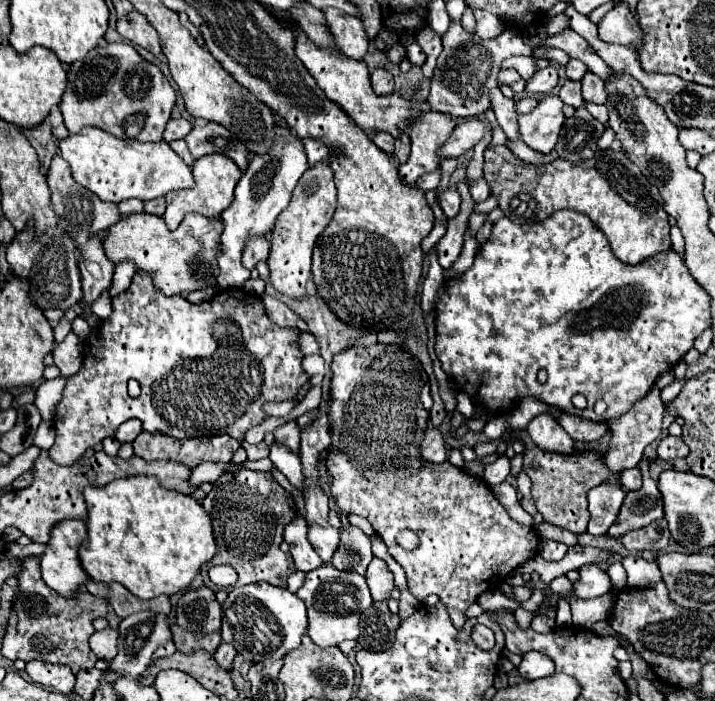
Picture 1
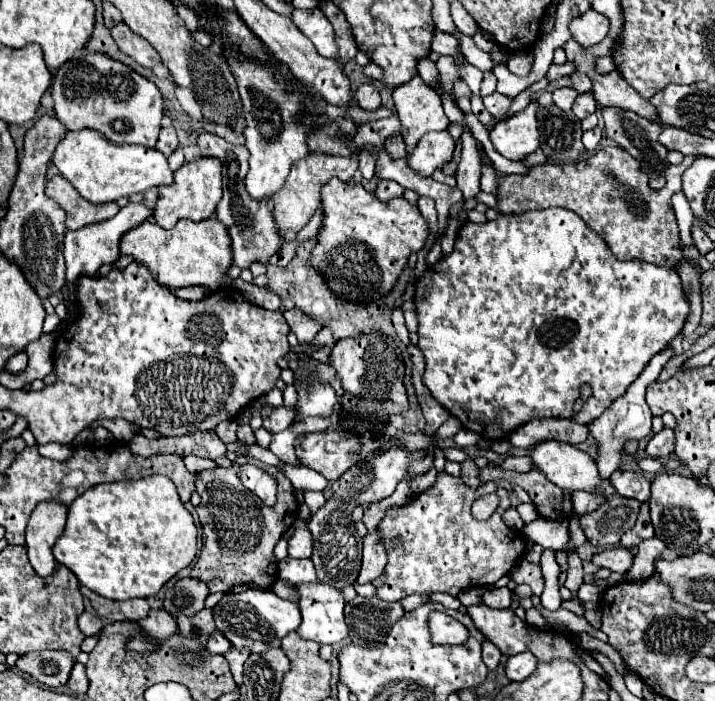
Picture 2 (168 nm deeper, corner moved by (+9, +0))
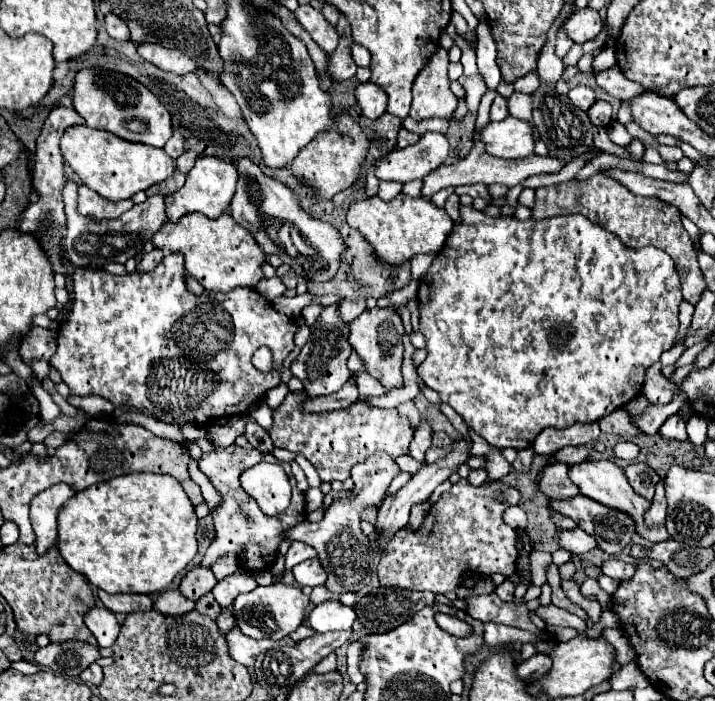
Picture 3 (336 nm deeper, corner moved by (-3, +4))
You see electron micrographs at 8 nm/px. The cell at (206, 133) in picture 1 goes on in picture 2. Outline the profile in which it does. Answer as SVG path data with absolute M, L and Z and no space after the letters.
M204 132L198 136L198 148L202 150L202 156L212 156L222 160L224 196L222 196L222 202L216 206L216 218L228 228L232 236L234 264L240 268L248 268L252 262L268 262L274 256L274 252L280 252L284 238L280 238L280 232L276 232L276 222L272 212L268 210L268 200L260 202L254 198L248 198L248 192L244 190L244 174L248 172L246 146L234 146L220 136Z

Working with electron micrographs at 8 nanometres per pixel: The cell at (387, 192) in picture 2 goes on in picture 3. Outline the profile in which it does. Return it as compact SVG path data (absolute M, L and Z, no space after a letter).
M380 182L378 196L382 200L394 200L402 192L402 182Z

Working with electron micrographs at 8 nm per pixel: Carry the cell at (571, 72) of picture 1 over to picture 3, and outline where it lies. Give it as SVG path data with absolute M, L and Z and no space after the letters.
M618 66L600 70L600 72L596 72L594 76L596 76L596 84L598 84L604 92L608 92L610 96L620 98L620 100L626 100L626 98L632 98L632 96L644 92L644 88L642 88L642 86L636 86L636 82L628 80Z

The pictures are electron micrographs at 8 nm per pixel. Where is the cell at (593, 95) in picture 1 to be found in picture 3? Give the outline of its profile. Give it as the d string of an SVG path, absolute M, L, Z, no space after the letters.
M596 100L594 106L588 110L588 116L590 116L592 124L596 124L596 126L610 126L612 106L608 102L604 102L604 100Z

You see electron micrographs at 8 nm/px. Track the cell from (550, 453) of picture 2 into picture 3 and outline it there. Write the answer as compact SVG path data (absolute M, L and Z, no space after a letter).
M586 460L586 462L582 462L582 464L570 466L570 472L568 472L568 474L570 474L570 480L580 488L580 494L584 494L584 496L588 496L588 498L592 498L592 500L596 500L596 502L600 502L600 504L604 504L604 506L610 506L610 508L616 508L616 510L622 510L622 512L630 514L630 516L636 520L636 532L638 532L640 536L644 536L646 540L650 540L652 544L670 538L670 534L666 532L664 526L654 526L654 528L646 528L646 526L644 526L642 516L644 516L644 512L648 510L650 502L648 502L646 498L638 496L638 494L632 490L632 486L628 484L628 478L624 476L622 468L618 468L614 462L610 462L610 460L598 460L598 462Z

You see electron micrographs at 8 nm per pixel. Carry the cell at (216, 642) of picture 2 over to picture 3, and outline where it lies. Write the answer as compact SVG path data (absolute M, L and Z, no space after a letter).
M224 608L224 610L222 610L222 614L220 614L220 618L216 620L216 624L218 624L218 628L220 628L220 634L222 634L222 636L226 636L226 634L228 634L228 630L232 630L232 628L236 626L236 622L234 622L234 618L232 618L232 612L230 612L228 608Z

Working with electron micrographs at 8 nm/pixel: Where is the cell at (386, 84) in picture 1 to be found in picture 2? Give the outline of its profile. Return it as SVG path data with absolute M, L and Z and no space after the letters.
M362 84L356 92L354 92L354 96L356 96L356 102L358 102L358 106L362 108L362 110L376 110L376 108L380 108L380 94L378 94L378 90L376 90L376 86L374 84Z

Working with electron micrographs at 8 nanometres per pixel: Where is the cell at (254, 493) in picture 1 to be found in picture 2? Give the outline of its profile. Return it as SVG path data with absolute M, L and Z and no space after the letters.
M236 458L230 468L216 466L214 470L204 470L196 476L196 492L202 496L202 502L196 508L202 526L202 548L196 566L192 568L192 576L206 582L210 592L242 592L240 586L270 588L278 578L278 560L272 550L298 518L298 502L290 480L278 468L256 462L258 468L278 480L278 502L268 508L238 480L238 468L242 462L252 460Z

